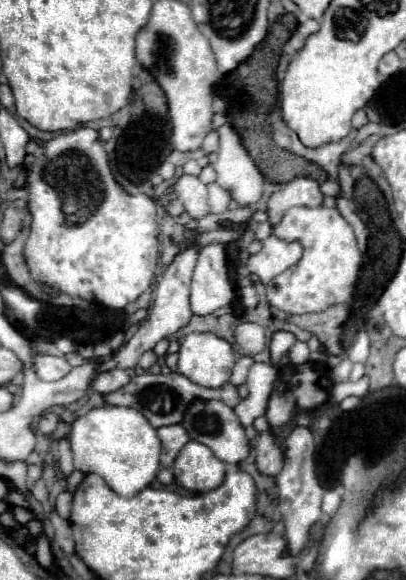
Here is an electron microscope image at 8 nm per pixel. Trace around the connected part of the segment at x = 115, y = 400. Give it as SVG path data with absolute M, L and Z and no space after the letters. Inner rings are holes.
M143 372L143 374L135 376L127 386L123 386L123 390L111 392L105 398L107 398L109 406L127 406L127 408L139 410L155 428L161 428L161 426L167 426L167 424L179 424L183 420L183 416L185 416L185 410L195 400L221 400L221 402L225 402L231 408L235 408L239 404L237 386L225 384L225 386L221 386L217 390L203 388L203 386L193 384L191 380L187 380L179 372L169 372L169 374Z

